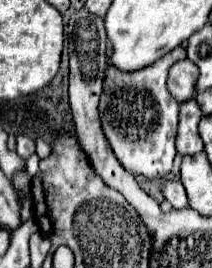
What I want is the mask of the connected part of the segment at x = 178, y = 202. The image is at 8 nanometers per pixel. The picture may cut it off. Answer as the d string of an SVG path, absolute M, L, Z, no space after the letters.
M166 181L162 187L162 193L164 193L164 199L170 201L170 205L174 209L186 209L188 207L188 197L186 197L186 191L184 191L180 181Z

